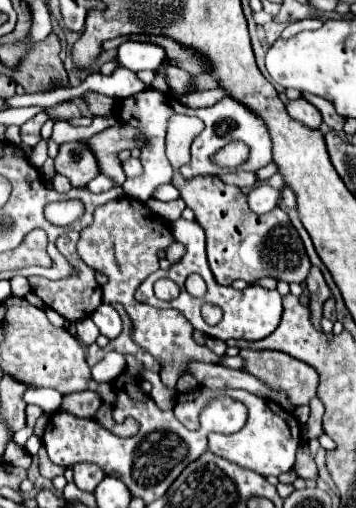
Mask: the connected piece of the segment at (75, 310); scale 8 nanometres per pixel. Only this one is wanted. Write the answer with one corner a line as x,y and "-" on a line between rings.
67,231
65,235
61,235
55,241
59,253
73,265
75,275
69,275
59,281
51,281
45,277
29,277
29,285
31,285
33,293
37,297
41,297
43,301
49,301
49,307
53,311
57,311
61,317
65,317
69,323
77,323
77,321
89,317
101,305
101,287
95,281
95,269
85,265
85,261
81,261
81,257
77,255
77,249
75,249
77,241
79,241
79,233
75,233
75,231

